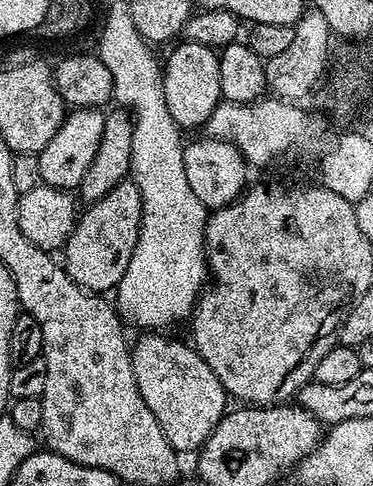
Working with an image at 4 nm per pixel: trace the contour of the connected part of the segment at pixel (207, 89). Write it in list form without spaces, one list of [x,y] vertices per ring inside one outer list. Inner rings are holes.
[[[182,40],[180,44],[174,44],[173,54],[167,59],[164,58],[163,95],[167,99],[167,111],[171,111],[171,119],[175,119],[175,123],[180,125],[182,130],[189,131],[196,125],[197,128],[203,127],[207,119],[211,119],[211,111],[215,111],[215,107],[223,100],[219,87],[219,53],[211,47],[203,47],[203,43]]]

